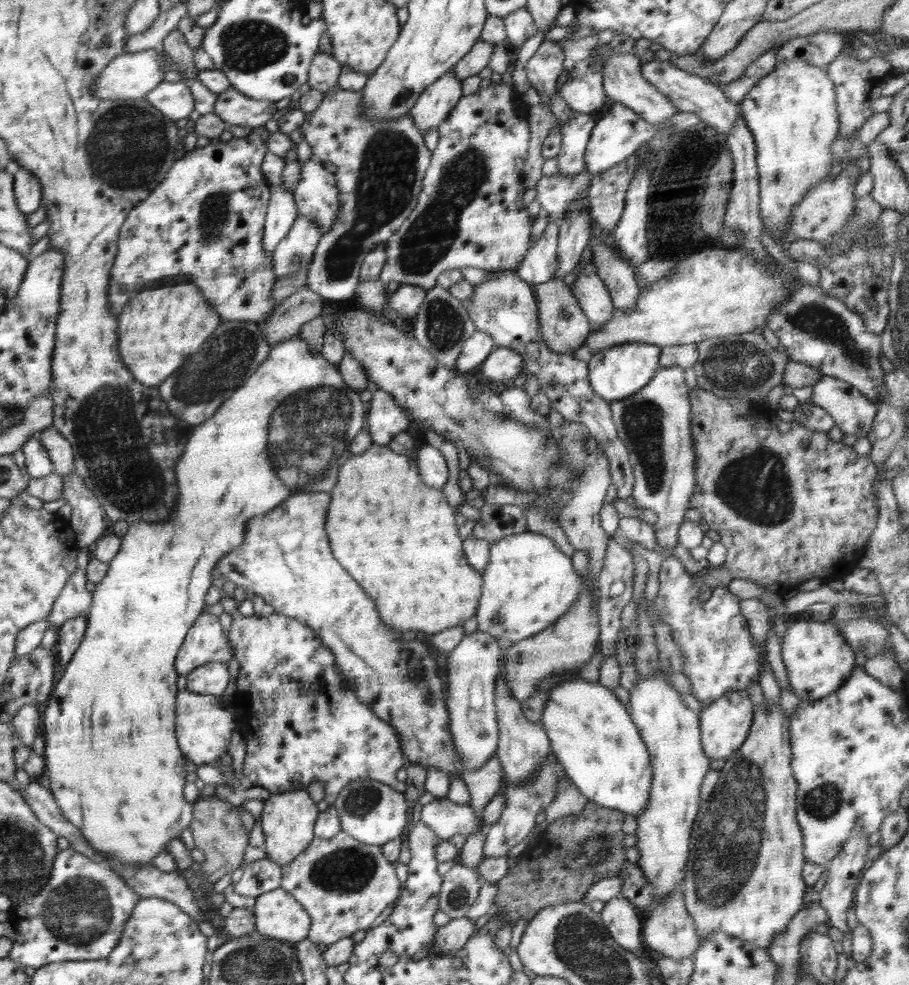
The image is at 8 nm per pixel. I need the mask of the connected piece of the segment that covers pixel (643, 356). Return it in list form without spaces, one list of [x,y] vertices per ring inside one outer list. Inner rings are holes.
[[[628,343],[620,344],[605,351],[596,352],[588,360],[588,381],[595,395],[611,403],[625,399],[626,396],[638,393],[650,380],[654,378],[660,362],[662,346],[652,343]]]

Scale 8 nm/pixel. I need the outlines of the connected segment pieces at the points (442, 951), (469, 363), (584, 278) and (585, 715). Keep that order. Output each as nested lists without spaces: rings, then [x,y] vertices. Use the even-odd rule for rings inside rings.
[[[465,917],[451,919],[448,924],[437,928],[433,952],[438,955],[457,954],[470,941],[475,933],[476,922]]]
[[[476,330],[464,342],[462,352],[452,368],[457,368],[460,372],[471,372],[478,364],[482,364],[496,348],[490,333]]]
[[[593,257],[584,262],[576,280],[570,285],[570,291],[576,295],[582,311],[586,313],[590,333],[599,331],[602,325],[606,325],[608,320],[612,319],[615,308],[610,292],[596,274]]]
[[[581,677],[568,678],[548,689],[548,702],[539,722],[546,728],[551,752],[584,796],[606,808],[618,809],[635,817],[642,814],[642,810],[650,802],[653,768],[647,746],[636,724],[632,722],[629,712],[618,700],[614,691],[598,682],[588,682]]]

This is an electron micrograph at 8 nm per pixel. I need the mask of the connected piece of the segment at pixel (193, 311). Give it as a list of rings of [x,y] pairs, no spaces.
[[[194,283],[162,286],[160,288],[145,290],[136,296],[129,297],[128,304],[120,313],[120,353],[121,359],[129,367],[138,382],[146,387],[158,387],[162,380],[166,380],[174,370],[180,367],[184,359],[194,352],[198,352],[205,343],[206,338],[220,326],[223,321],[218,312],[206,301],[200,287]]]

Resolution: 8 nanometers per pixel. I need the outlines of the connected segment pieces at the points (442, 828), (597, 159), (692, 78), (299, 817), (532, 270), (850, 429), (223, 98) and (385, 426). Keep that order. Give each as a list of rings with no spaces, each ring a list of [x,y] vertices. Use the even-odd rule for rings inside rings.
[[[448,797],[435,798],[422,806],[419,821],[428,825],[440,839],[450,839],[454,834],[470,836],[480,829],[478,818],[469,804],[456,804]]]
[[[615,102],[604,115],[596,118],[596,124],[592,129],[584,154],[584,161],[586,161],[585,171],[593,176],[608,170],[615,164],[621,163],[622,160],[626,160],[626,158],[634,154],[642,144],[646,144],[660,129],[662,129],[662,126],[656,128],[656,126],[648,124],[646,120],[630,109],[630,107]]]
[[[650,60],[641,64],[641,74],[650,83],[652,83],[661,93],[664,93],[678,112],[694,112],[700,115],[700,120],[711,128],[711,126],[728,136],[730,127],[734,125],[738,117],[738,103],[728,100],[724,96],[723,90],[714,85],[714,83],[681,68],[675,67],[670,61]]]
[[[307,789],[270,794],[264,802],[260,818],[260,826],[265,836],[262,849],[267,852],[267,857],[280,866],[291,864],[315,837],[313,830],[319,814],[317,803],[310,798]]]
[[[550,219],[542,236],[528,249],[515,274],[531,285],[552,279],[558,268],[557,246],[559,222]]]
[[[823,375],[812,388],[814,392],[810,400],[812,400],[813,404],[820,406],[820,408],[823,408],[823,410],[830,414],[835,425],[844,435],[855,436],[857,440],[868,435],[879,410],[878,405],[865,398],[852,384],[833,376]]]
[[[230,86],[219,92],[214,113],[231,125],[254,127],[266,124],[277,111],[276,102],[256,100]]]
[[[377,389],[373,393],[369,406],[365,427],[372,442],[380,446],[387,446],[392,438],[406,432],[413,421],[411,414],[398,405],[394,396],[383,390]]]

